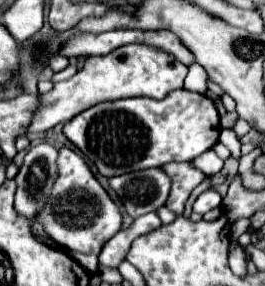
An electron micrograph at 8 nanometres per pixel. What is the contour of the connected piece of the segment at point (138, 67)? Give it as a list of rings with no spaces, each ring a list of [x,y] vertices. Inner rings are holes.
[[[126,44],[112,50],[106,56],[88,56],[84,60],[84,68],[78,70],[70,80],[54,84],[48,94],[42,94],[42,112],[34,116],[34,124],[30,124],[28,132],[44,132],[54,128],[56,124],[64,124],[82,110],[96,106],[98,102],[132,98],[132,96],[148,96],[148,98],[166,98],[172,90],[182,88],[188,68],[174,60],[168,52],[144,46],[144,44]]]

